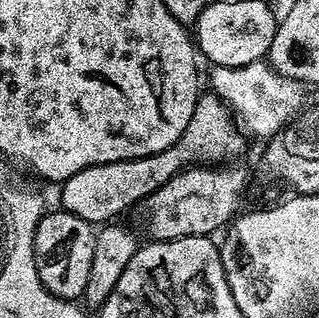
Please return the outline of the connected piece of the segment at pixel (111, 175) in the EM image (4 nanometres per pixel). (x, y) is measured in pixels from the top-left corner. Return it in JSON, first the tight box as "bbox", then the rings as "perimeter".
{"bbox":[61,94,247,226],"perimeter":[[[213,94],[199,95],[196,110],[192,110],[192,118],[188,118],[188,126],[184,126],[184,134],[172,145],[165,148],[157,156],[141,156],[120,162],[108,162],[100,166],[88,166],[72,178],[61,181],[61,211],[71,212],[88,223],[101,226],[113,221],[121,212],[129,210],[133,204],[141,205],[164,182],[172,179],[176,173],[187,166],[202,166],[207,162],[230,162],[246,148],[247,137],[240,131],[230,108],[222,99]]]}

